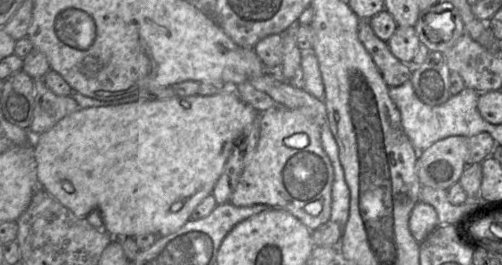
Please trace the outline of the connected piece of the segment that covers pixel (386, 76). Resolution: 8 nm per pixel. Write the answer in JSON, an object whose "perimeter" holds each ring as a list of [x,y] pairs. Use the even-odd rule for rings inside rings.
{"perimeter":[[[368,20],[358,24],[358,38],[371,56],[388,87],[402,85],[410,79],[412,67],[398,60],[390,51],[387,42],[379,39]]]}

